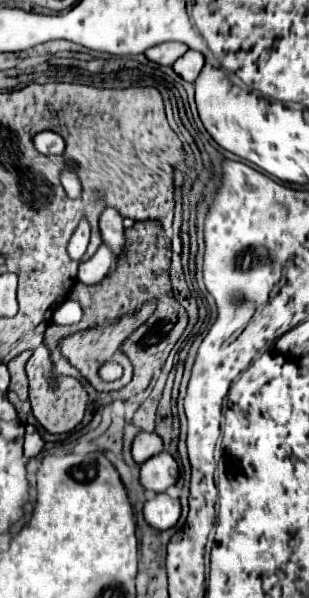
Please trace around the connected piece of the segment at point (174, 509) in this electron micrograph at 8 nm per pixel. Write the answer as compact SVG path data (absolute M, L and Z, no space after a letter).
M156 494L144 504L144 518L156 530L172 528L180 518L180 500L168 494Z

